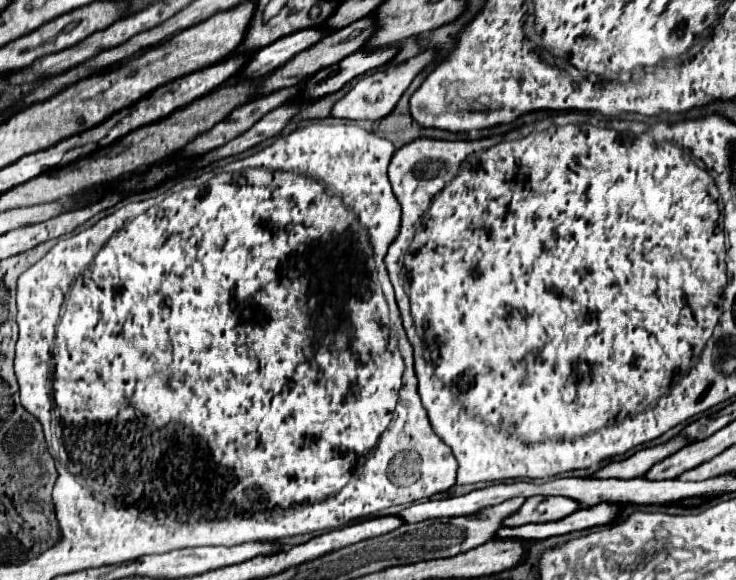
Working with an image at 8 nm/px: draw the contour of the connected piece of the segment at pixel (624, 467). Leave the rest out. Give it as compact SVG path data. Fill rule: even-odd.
M675 436L667 444L653 446L653 448L643 448L643 450L635 452L633 456L629 456L625 460L617 460L617 462L607 464L595 476L599 476L599 478L635 478L635 476L645 476L647 470L653 464L657 464L659 460L675 454L685 444L689 444L689 440L685 440L681 436Z

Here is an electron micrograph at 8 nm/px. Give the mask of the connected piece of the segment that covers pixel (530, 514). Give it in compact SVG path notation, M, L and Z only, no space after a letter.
M531 496L515 514L511 514L511 518L507 518L505 526L523 526L531 522L553 522L553 520L565 518L567 514L573 514L579 508L581 504L573 498Z

